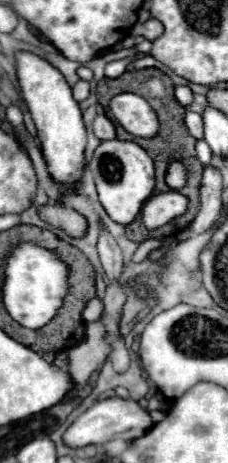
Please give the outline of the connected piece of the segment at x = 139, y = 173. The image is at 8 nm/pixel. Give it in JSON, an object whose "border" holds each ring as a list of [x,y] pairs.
{"border":[[[110,139],[102,141],[94,157],[90,161],[90,171],[98,189],[98,197],[106,213],[110,215],[112,221],[120,225],[128,225],[134,221],[134,217],[142,211],[144,203],[150,199],[154,191],[154,163],[148,157],[148,153],[134,141],[120,141],[120,139]]]}

